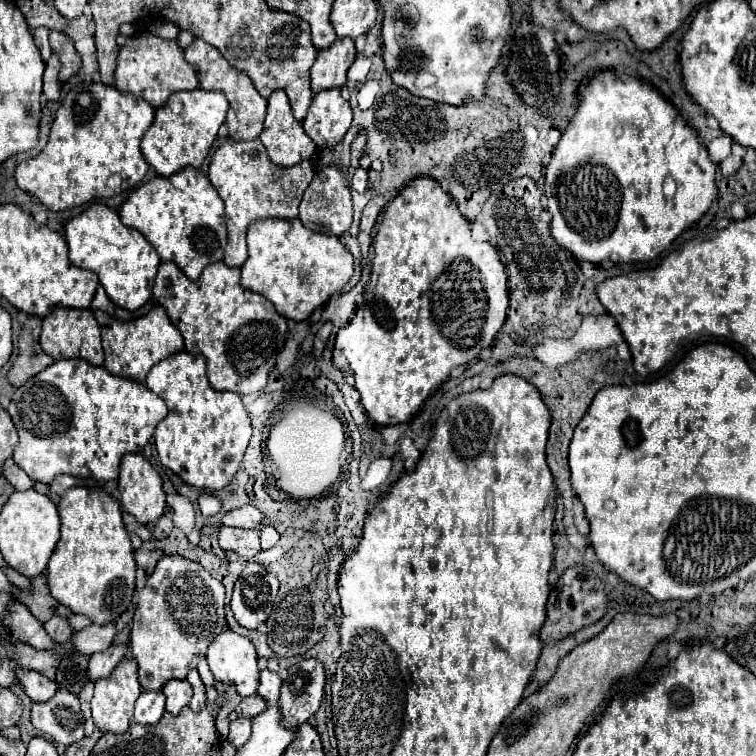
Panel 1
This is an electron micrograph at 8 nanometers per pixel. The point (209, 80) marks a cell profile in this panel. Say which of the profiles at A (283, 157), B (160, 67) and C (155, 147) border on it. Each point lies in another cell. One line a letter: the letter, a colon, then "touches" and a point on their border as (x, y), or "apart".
A: touches (264, 118)
B: touches (191, 66)
C: touches (224, 97)

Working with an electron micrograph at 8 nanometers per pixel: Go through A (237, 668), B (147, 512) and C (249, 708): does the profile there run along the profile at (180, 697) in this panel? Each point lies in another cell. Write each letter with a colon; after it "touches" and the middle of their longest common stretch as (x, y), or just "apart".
A: apart
B: apart
C: apart

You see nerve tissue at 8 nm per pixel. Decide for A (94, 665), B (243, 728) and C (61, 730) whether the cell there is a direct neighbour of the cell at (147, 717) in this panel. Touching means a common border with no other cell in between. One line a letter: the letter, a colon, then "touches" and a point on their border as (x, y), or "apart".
A: apart
B: apart
C: apart

